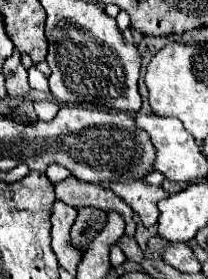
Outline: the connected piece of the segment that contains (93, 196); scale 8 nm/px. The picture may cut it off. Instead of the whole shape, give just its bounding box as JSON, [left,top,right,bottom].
[54,178,136,236]

